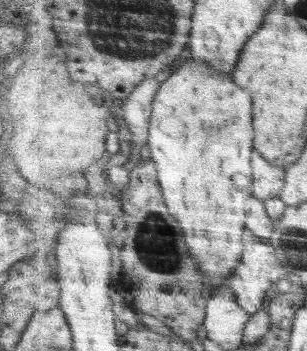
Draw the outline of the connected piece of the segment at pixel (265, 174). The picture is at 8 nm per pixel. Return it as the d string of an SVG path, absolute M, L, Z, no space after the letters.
M258 150L254 152L254 196L268 201L276 198L286 184L286 167L270 164Z

